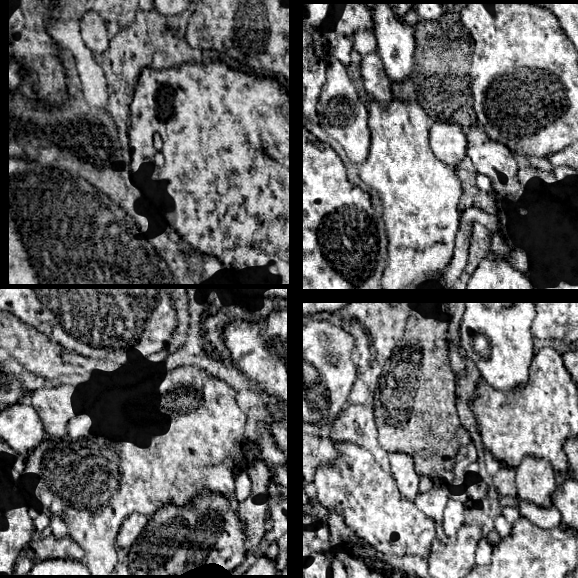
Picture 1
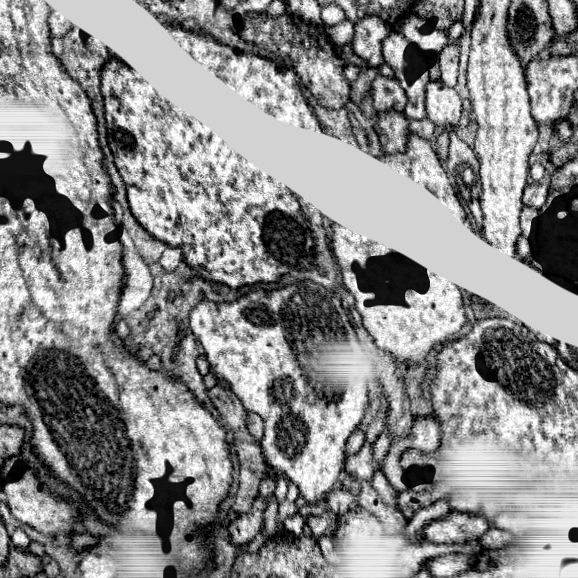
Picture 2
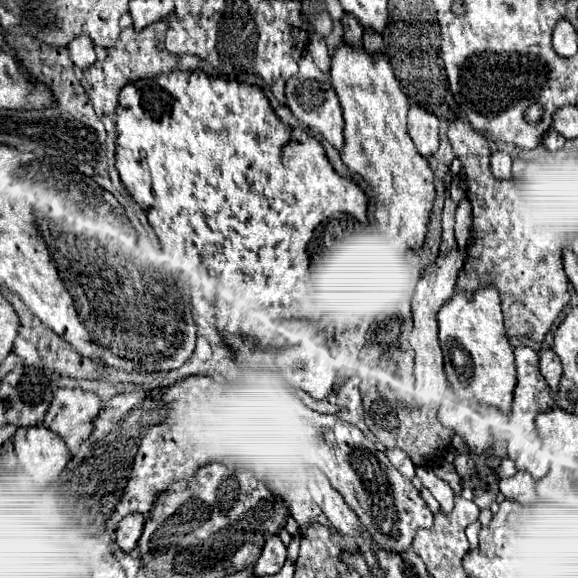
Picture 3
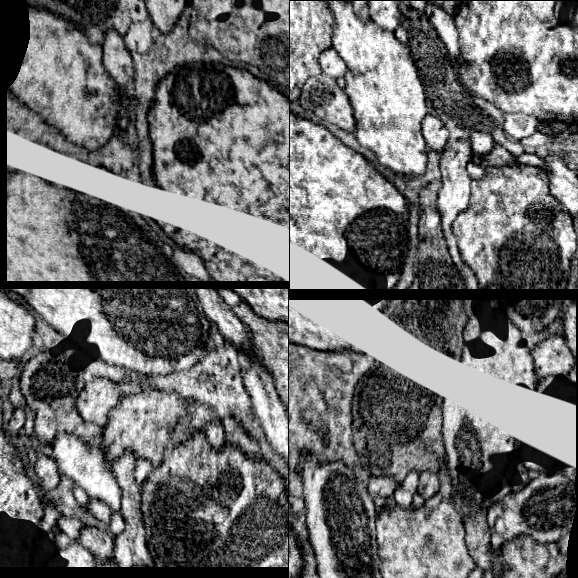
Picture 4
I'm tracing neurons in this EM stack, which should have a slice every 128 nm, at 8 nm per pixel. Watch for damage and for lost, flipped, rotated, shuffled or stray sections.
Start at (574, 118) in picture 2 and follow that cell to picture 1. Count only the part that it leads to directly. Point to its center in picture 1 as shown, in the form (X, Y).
(528, 88)

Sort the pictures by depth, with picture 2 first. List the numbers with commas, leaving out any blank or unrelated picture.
2, 1, 3, 4

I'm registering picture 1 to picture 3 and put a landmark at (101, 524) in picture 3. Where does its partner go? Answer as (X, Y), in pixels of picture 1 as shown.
(101, 509)

